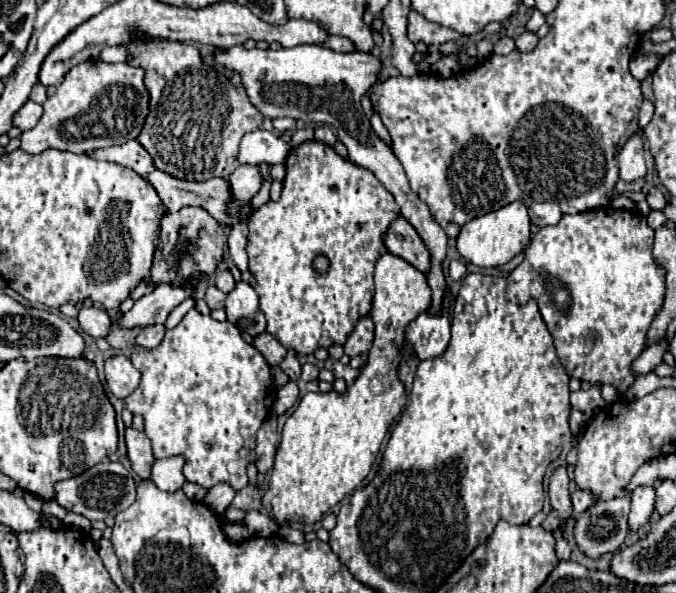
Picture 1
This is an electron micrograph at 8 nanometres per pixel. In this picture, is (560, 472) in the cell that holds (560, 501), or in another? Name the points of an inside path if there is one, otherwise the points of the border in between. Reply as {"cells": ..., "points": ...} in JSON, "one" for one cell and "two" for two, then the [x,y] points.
{"cells":"one","points":[[555,487]]}

